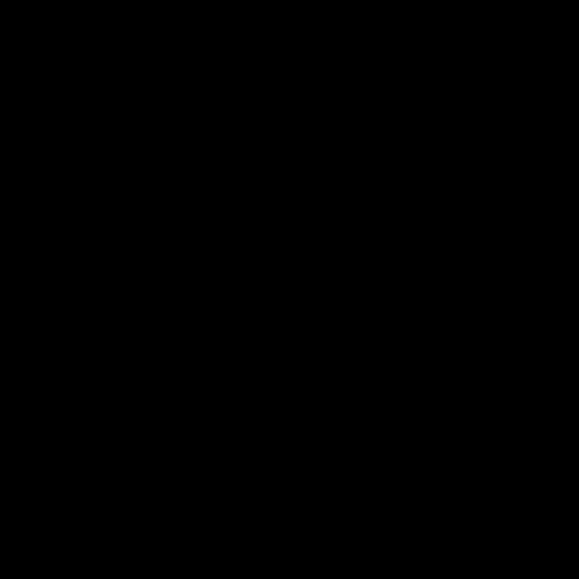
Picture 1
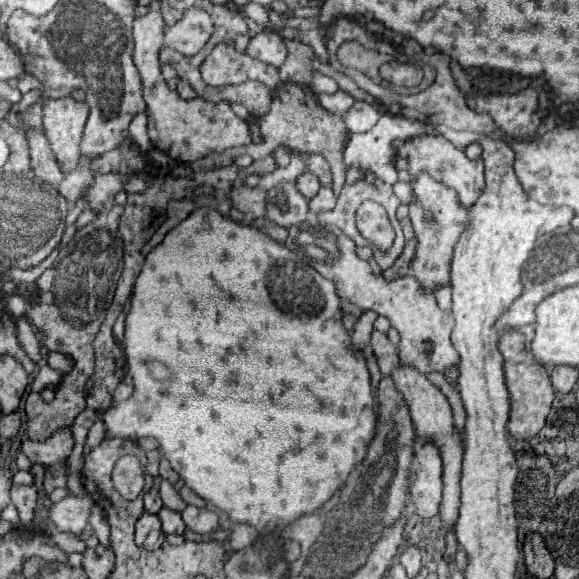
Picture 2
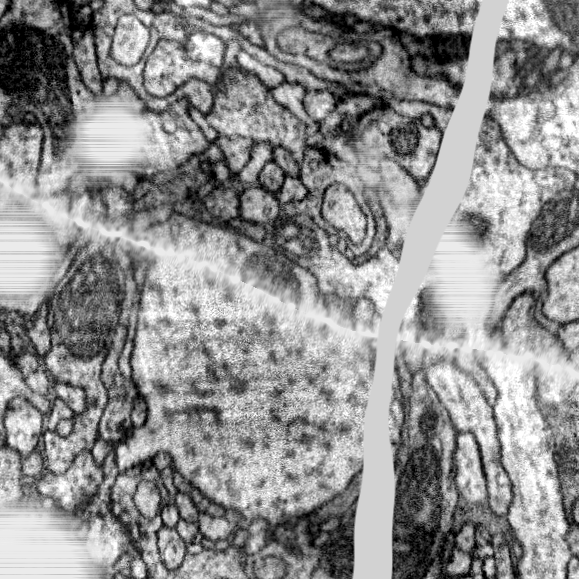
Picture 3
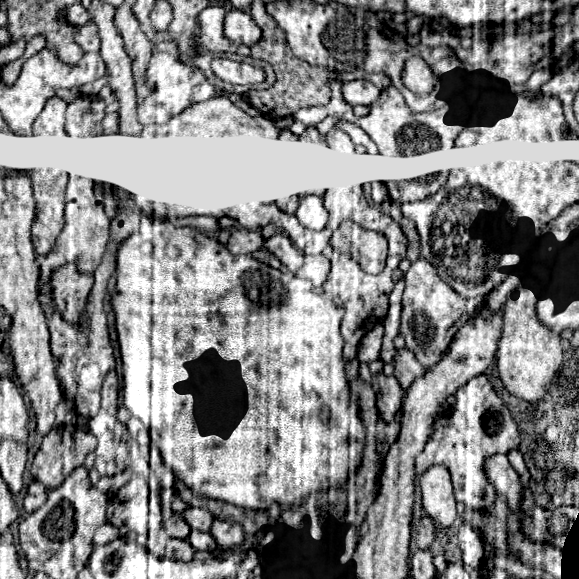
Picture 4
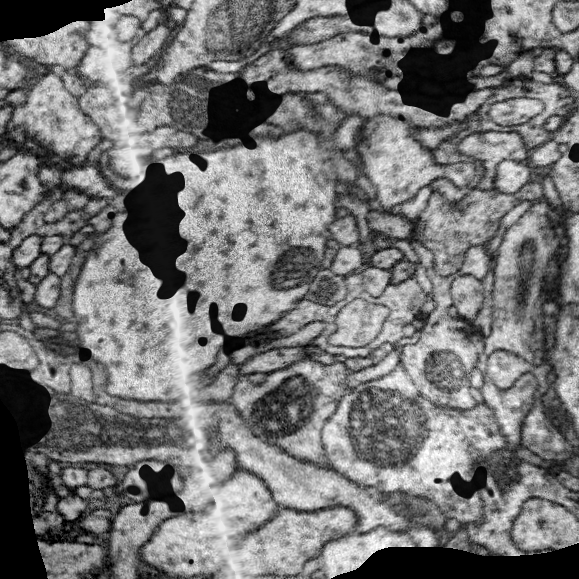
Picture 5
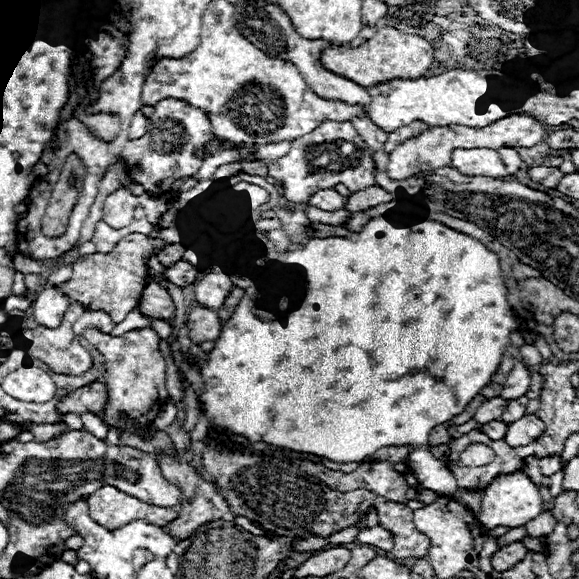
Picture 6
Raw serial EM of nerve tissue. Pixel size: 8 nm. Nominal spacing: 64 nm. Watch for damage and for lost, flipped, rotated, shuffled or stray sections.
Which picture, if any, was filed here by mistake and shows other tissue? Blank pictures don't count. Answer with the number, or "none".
none

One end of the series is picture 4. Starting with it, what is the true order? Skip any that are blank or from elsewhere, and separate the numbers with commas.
4, 5, 6, 3, 2

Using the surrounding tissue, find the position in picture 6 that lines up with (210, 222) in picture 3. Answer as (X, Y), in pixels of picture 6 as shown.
(217, 343)

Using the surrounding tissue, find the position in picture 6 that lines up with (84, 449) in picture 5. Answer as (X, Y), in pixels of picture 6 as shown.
(545, 210)

